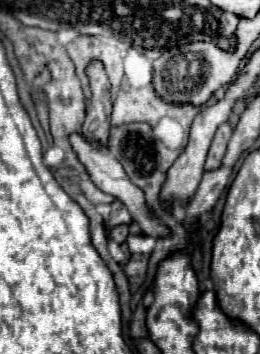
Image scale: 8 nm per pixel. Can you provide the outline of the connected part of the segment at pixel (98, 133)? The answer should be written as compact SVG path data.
M91 60L85 72L91 86L91 100L83 124L83 136L89 140L97 140L99 146L107 146L111 116L111 82L101 60Z

